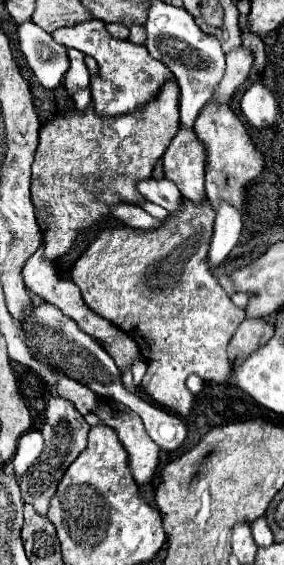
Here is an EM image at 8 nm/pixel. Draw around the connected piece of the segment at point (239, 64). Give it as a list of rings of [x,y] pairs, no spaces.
[[[243,46],[237,48],[237,52],[229,52],[227,54],[225,76],[219,82],[219,86],[215,88],[215,94],[211,98],[211,104],[215,104],[215,106],[227,104],[229,98],[235,94],[235,90],[247,80],[251,66],[253,66],[253,56]]]

